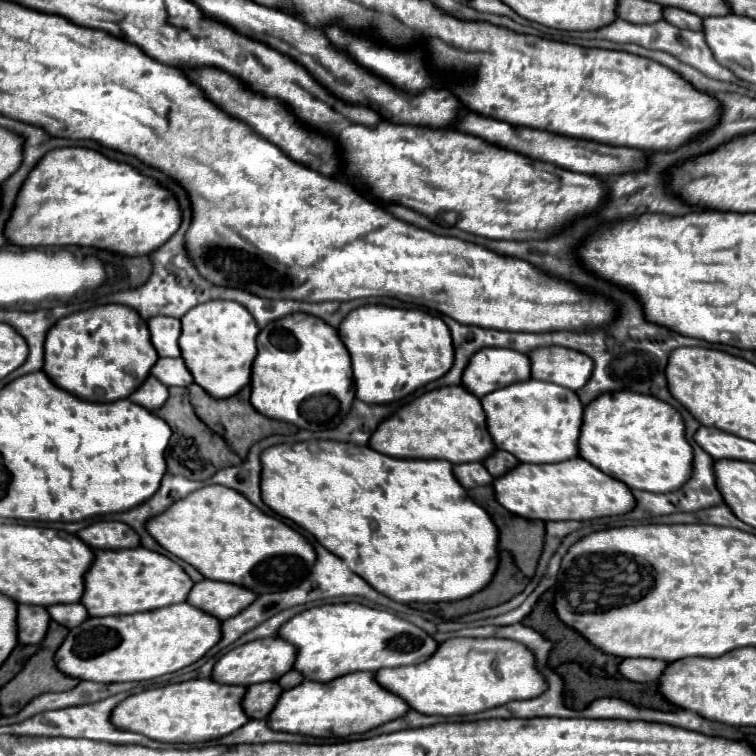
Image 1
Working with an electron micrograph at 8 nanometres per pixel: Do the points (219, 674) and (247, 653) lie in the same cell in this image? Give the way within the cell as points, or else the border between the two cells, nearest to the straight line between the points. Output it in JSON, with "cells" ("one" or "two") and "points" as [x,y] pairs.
{"cells":"one","points":[[224,665],[238,661]]}

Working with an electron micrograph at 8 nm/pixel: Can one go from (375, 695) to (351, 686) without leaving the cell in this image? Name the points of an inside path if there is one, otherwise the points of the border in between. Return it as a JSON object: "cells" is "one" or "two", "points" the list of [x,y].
{"cells":"one","points":[[357,676]]}

